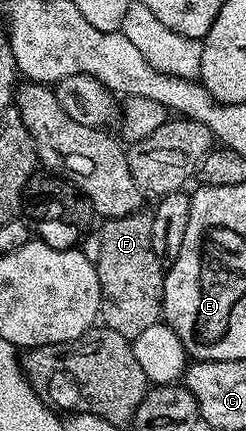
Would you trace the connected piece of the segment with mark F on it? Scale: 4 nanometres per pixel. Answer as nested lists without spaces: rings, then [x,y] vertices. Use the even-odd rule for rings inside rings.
[[[138,212],[102,221],[100,226],[101,243],[95,253],[101,285],[99,318],[104,325],[132,340],[139,336],[139,332],[151,328],[163,318],[161,305],[166,267],[161,255],[155,252],[151,240],[153,219],[148,213]]]

